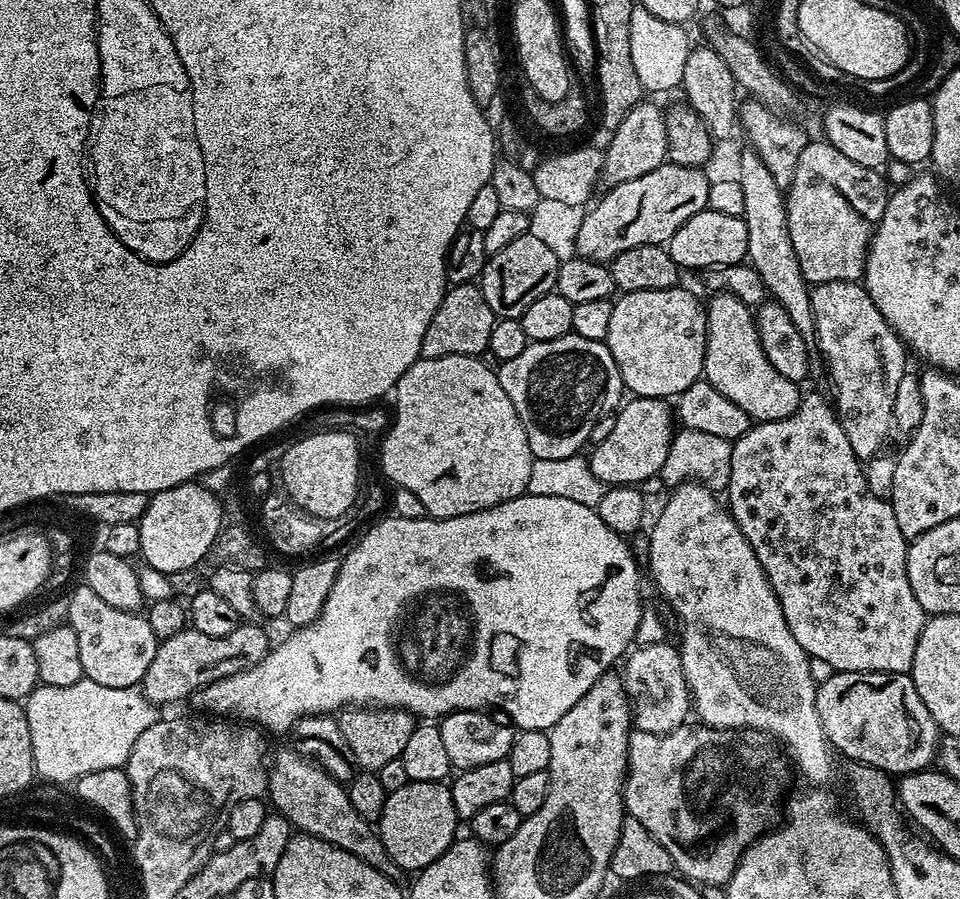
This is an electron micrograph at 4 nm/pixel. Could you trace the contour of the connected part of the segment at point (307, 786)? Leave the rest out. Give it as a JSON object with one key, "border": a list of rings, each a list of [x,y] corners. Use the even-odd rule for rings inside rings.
{"border":[[[295,750],[280,752],[276,761],[271,761],[267,769],[268,786],[266,789],[267,799],[272,799],[271,807],[279,815],[284,816],[293,829],[299,830],[305,836],[322,838],[374,866],[383,876],[397,882],[405,879],[404,869],[399,868],[390,858],[386,846],[380,840],[377,829],[369,821],[354,810],[354,806],[348,797],[347,787],[341,781],[327,776],[322,769],[311,760],[300,755]]]}

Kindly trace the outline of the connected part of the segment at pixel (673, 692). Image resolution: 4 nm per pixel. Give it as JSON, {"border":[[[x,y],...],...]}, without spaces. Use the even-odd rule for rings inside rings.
{"border":[[[670,642],[636,646],[627,653],[623,664],[624,689],[632,706],[635,727],[641,732],[663,736],[675,728],[685,727],[687,720],[684,719],[690,716],[692,698],[688,690],[686,674],[682,670],[679,647]]]}

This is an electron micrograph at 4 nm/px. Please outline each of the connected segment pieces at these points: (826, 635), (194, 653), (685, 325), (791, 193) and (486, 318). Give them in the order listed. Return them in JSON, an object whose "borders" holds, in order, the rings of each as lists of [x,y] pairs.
{"borders":[[[[812,392],[801,395],[798,410],[790,414],[790,418],[766,420],[753,423],[749,432],[742,434],[732,446],[732,473],[726,489],[726,507],[731,512],[734,522],[746,534],[746,542],[758,554],[758,562],[762,562],[762,570],[782,606],[782,614],[786,618],[786,626],[790,626],[790,634],[798,641],[798,646],[809,658],[822,658],[830,662],[834,672],[903,672],[911,673],[914,662],[914,646],[918,646],[918,638],[924,629],[926,613],[918,606],[918,598],[914,598],[914,590],[910,590],[910,578],[906,574],[906,558],[909,541],[902,534],[898,522],[894,518],[894,510],[887,499],[872,493],[864,472],[860,469],[862,460],[851,449],[850,441],[840,425],[835,407],[824,396]]],[[[241,622],[230,634],[214,638],[191,626],[182,629],[174,638],[166,638],[156,645],[154,662],[146,670],[142,681],[144,698],[154,705],[176,704],[179,700],[195,697],[207,684],[238,674],[266,658],[270,650],[268,632],[260,622]]],[[[684,286],[666,290],[634,290],[615,297],[610,314],[610,330],[607,346],[614,354],[618,374],[622,374],[625,389],[633,397],[675,398],[686,391],[704,374],[704,355],[706,354],[706,318],[708,313],[702,300]]],[[[823,138],[813,139],[802,150],[802,158],[798,158],[796,167],[796,177],[792,179],[792,184],[786,189],[786,203],[788,205],[788,229],[790,230],[790,242],[794,242],[794,254],[798,254],[798,266],[802,270],[805,280],[809,285],[815,286],[826,282],[846,282],[847,280],[859,281],[864,275],[866,258],[868,257],[868,243],[872,240],[874,225],[882,218],[882,214],[888,205],[890,188],[884,185],[881,173],[874,168],[858,166],[851,158],[846,158],[842,150],[838,150],[833,144],[828,143]]],[[[475,283],[453,284],[445,291],[438,310],[434,310],[430,326],[426,326],[426,338],[420,340],[420,355],[425,360],[443,356],[483,357],[488,352],[490,330],[494,330],[497,319],[490,306],[486,306],[486,298]]]]}

